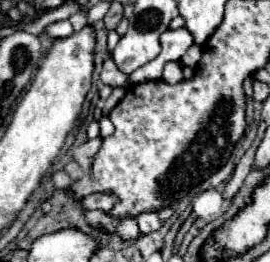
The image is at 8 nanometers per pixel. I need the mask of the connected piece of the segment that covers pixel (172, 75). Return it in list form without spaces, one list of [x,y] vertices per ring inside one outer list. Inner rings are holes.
[[[170,61],[164,65],[164,73],[162,73],[162,81],[166,81],[168,85],[176,85],[178,81],[182,81],[182,69],[178,63]]]

